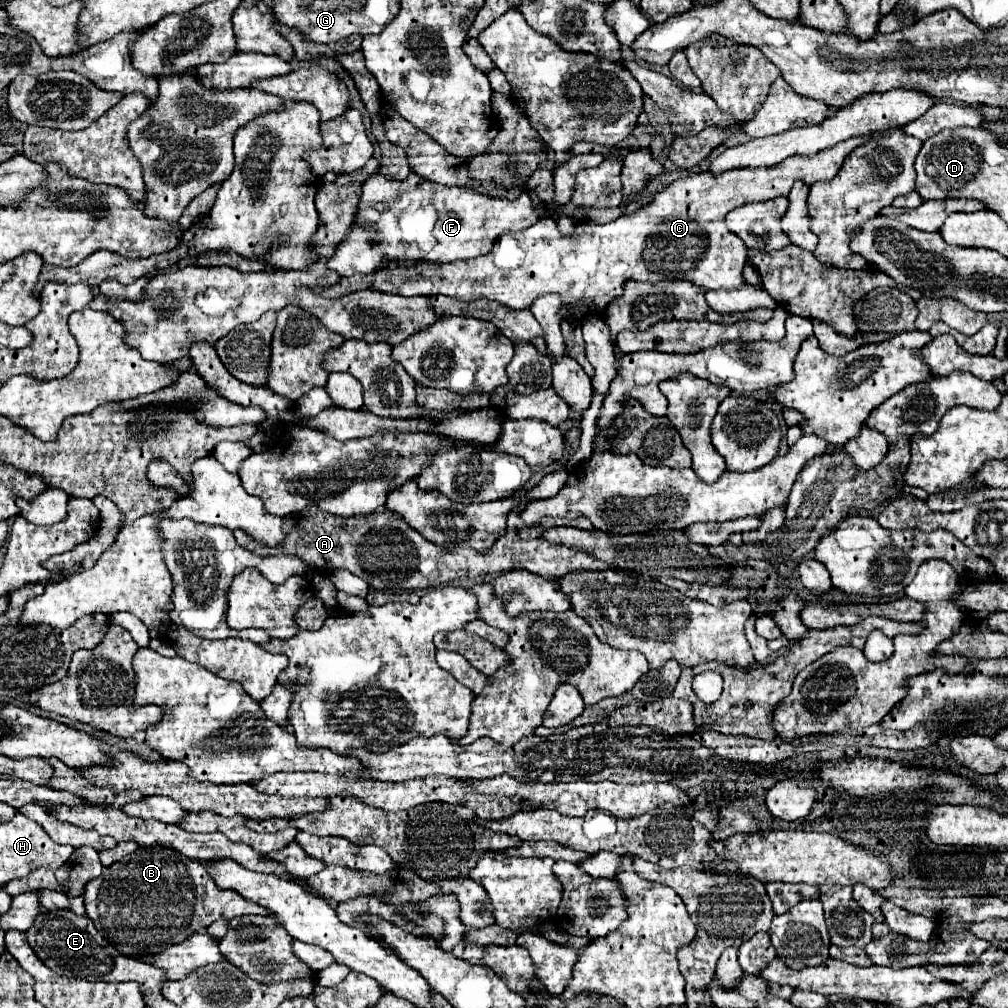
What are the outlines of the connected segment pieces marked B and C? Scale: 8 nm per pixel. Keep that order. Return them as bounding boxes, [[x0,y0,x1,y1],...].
[[84,848,270,958],[324,132,882,310]]

